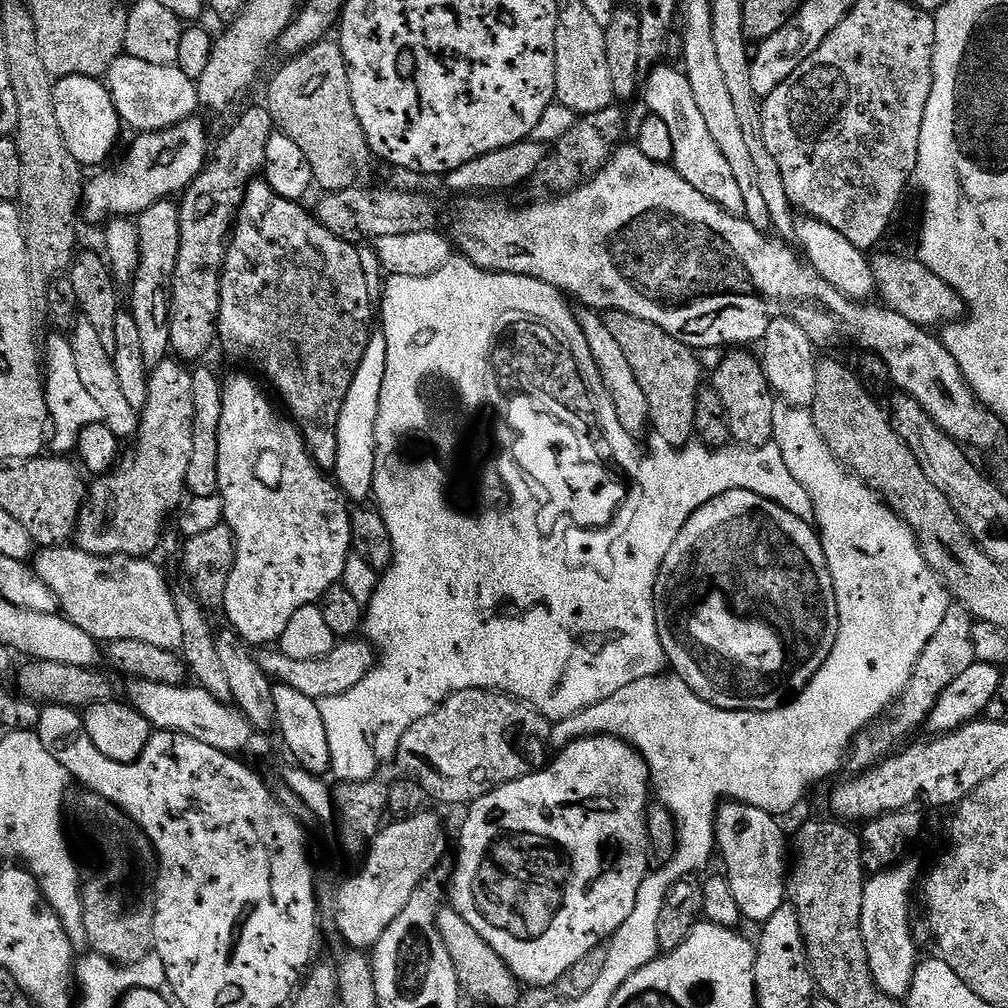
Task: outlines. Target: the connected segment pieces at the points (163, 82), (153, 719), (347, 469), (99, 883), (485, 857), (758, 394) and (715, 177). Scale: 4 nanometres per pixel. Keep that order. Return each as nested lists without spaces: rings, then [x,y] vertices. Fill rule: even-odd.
[[[123,54],[120,55],[112,65],[106,75],[106,85],[108,92],[112,95],[117,114],[125,125],[133,128],[133,133],[142,132],[165,132],[167,128],[172,128],[178,122],[195,117],[198,112],[198,101],[196,99],[196,81],[186,78],[182,70],[175,66],[153,66],[150,62],[141,62],[139,58]]]
[[[133,679],[128,688],[127,699],[133,708],[152,723],[153,729],[161,732],[181,732],[183,736],[206,742],[214,750],[229,754],[244,754],[249,748],[252,752],[264,752],[268,740],[263,731],[252,727],[252,723],[232,704],[224,704],[214,694],[199,686],[166,686],[158,682]]]
[[[382,330],[373,331],[366,346],[366,354],[362,354],[362,363],[354,374],[354,382],[350,382],[350,391],[346,393],[346,402],[342,402],[342,414],[338,414],[338,458],[334,469],[334,479],[341,492],[349,501],[364,502],[369,499],[374,486],[376,473],[376,427],[378,426],[378,401],[382,398],[382,378],[386,378],[386,334]]]
[[[85,791],[84,797],[77,802],[80,820],[86,831],[96,843],[96,852],[100,855],[100,865],[92,877],[83,881],[80,889],[82,898],[82,918],[86,926],[87,947],[97,956],[105,956],[115,964],[137,964],[153,951],[154,914],[156,913],[155,883],[158,875],[156,850],[141,828],[138,827],[116,804],[111,804],[96,792]]]
[[[586,736],[582,746],[575,749],[576,756],[567,756],[564,750],[557,751],[556,761],[549,768],[541,772],[529,771],[528,775],[518,778],[509,784],[503,784],[501,788],[495,788],[490,794],[473,800],[467,809],[468,817],[460,828],[460,849],[456,852],[456,869],[452,872],[452,892],[450,888],[450,904],[456,909],[486,942],[494,949],[494,954],[506,962],[506,966],[516,975],[521,985],[532,988],[551,989],[590,950],[601,947],[612,939],[612,935],[630,918],[634,911],[634,898],[638,898],[638,886],[642,886],[644,877],[650,871],[650,853],[648,850],[648,831],[646,830],[646,818],[648,817],[648,805],[650,803],[650,777],[646,762],[640,759],[640,753],[630,751],[627,742],[619,740],[617,736]],[[628,754],[628,765],[624,772],[628,776],[604,776],[604,760],[608,764],[615,762],[619,756]]]
[[[732,350],[721,359],[711,375],[711,387],[718,394],[725,410],[731,439],[743,447],[759,448],[773,441],[773,422],[778,402],[765,378],[764,365],[748,350]]]
[[[657,66],[647,73],[642,84],[642,96],[644,92],[644,100],[648,103],[647,111],[662,118],[662,122],[670,126],[670,138],[674,138],[671,163],[678,175],[686,178],[686,182],[690,182],[690,186],[698,190],[698,194],[706,194],[706,198],[713,200],[731,216],[743,216],[742,189],[738,186],[734,173],[730,171],[730,162],[726,162],[722,150],[718,150],[710,129],[706,127],[706,121],[702,119],[698,102],[694,102],[694,90],[690,90],[688,77],[679,67],[664,67]]]

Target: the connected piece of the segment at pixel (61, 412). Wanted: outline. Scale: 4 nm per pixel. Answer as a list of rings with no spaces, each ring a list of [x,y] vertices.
[[[52,334],[48,340],[48,360],[46,356],[46,379],[44,380],[44,397],[48,407],[51,437],[50,448],[55,455],[67,457],[75,453],[78,434],[86,430],[86,426],[94,426],[102,421],[102,409],[94,402],[91,394],[86,394],[77,373],[73,351],[69,337],[64,334]]]

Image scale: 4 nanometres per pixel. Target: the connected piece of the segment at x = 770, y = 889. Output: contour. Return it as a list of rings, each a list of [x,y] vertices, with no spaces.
[[[721,803],[716,809],[716,846],[718,856],[724,859],[723,875],[728,877],[730,890],[734,890],[734,899],[738,901],[738,910],[745,921],[763,922],[786,903],[786,864],[784,868],[784,832],[780,829],[781,821],[758,806]]]

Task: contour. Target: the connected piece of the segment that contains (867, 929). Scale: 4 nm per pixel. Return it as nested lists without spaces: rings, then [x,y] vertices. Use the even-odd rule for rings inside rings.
[[[896,864],[876,877],[865,879],[860,929],[866,946],[866,958],[870,962],[870,974],[887,996],[907,997],[914,982],[918,957],[912,941],[912,887],[921,879],[916,864]]]

